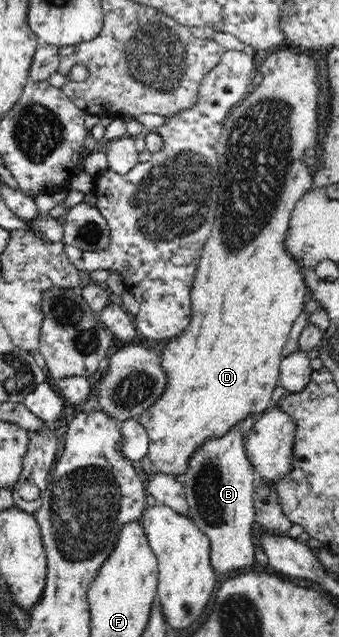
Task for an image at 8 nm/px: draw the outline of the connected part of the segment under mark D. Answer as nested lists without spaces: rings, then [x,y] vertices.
[[[290,49],[274,50],[264,54],[265,60],[258,66],[259,72],[263,74],[261,84],[252,87],[247,98],[232,110],[224,121],[219,141],[216,144],[216,151],[219,162],[219,179],[220,192],[216,206],[216,215],[211,234],[208,242],[203,246],[201,258],[196,270],[195,278],[191,288],[191,322],[185,332],[178,336],[176,340],[171,341],[164,348],[161,354],[161,365],[163,365],[168,375],[167,386],[163,396],[140,415],[143,425],[149,432],[149,450],[147,456],[140,461],[140,472],[145,478],[158,472],[163,472],[177,476],[181,479],[184,476],[184,470],[187,466],[187,459],[195,450],[195,447],[203,442],[203,439],[209,437],[218,437],[225,434],[231,426],[243,420],[243,417],[249,412],[256,415],[261,414],[267,407],[271,406],[271,396],[273,390],[279,383],[280,379],[280,362],[282,361],[283,348],[287,344],[291,328],[297,320],[297,316],[305,309],[309,298],[309,290],[305,283],[305,267],[303,263],[285,247],[288,231],[290,230],[291,214],[295,210],[295,204],[313,190],[315,181],[313,181],[313,168],[305,164],[305,152],[315,150],[319,144],[319,107],[323,90],[321,90],[321,80],[319,80],[319,60],[313,58],[310,51],[295,53]]]

